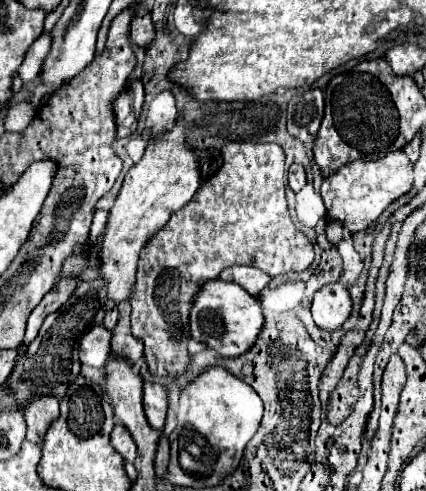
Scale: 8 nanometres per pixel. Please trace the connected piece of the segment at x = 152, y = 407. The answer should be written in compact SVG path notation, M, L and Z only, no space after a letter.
M144 382L144 412L152 428L162 430L164 420L166 420L166 408L168 408L168 398L166 398L166 388L162 388L156 382Z

